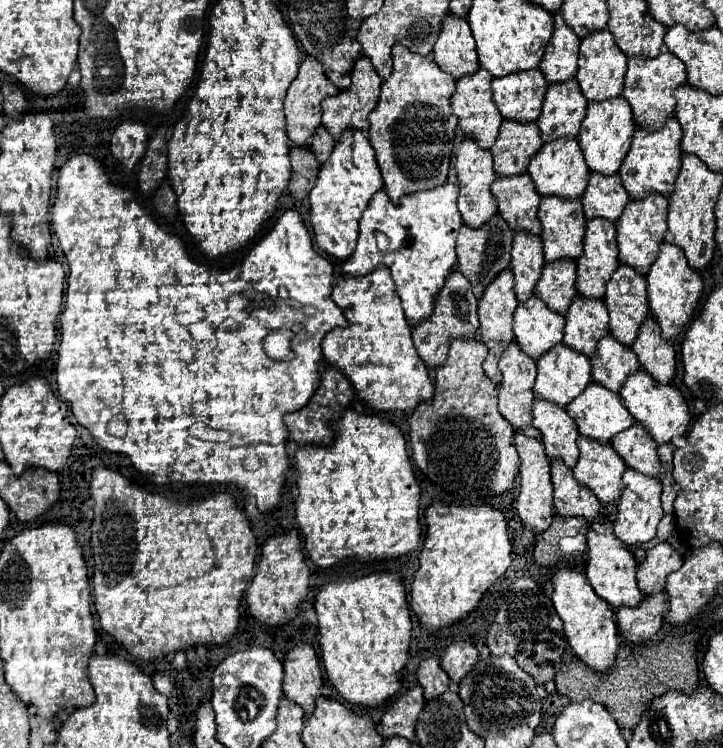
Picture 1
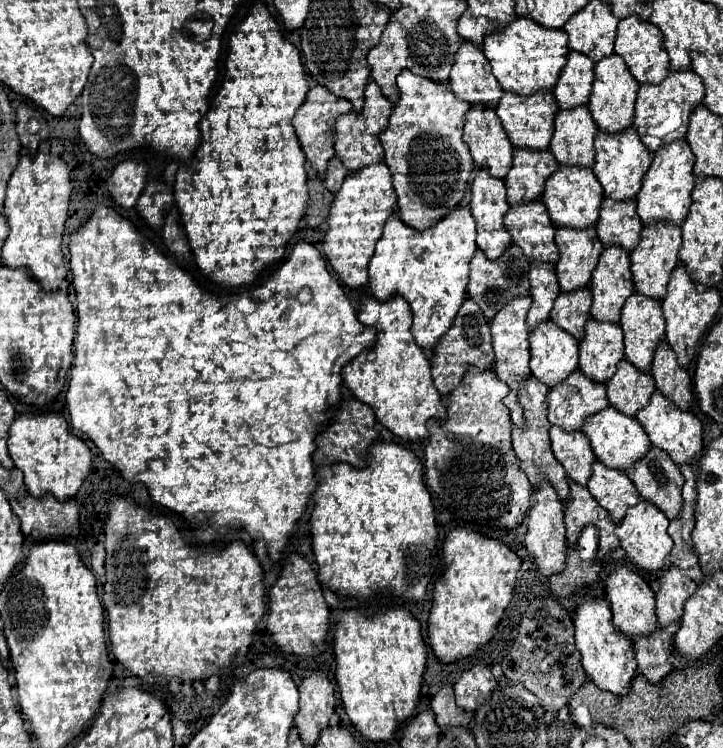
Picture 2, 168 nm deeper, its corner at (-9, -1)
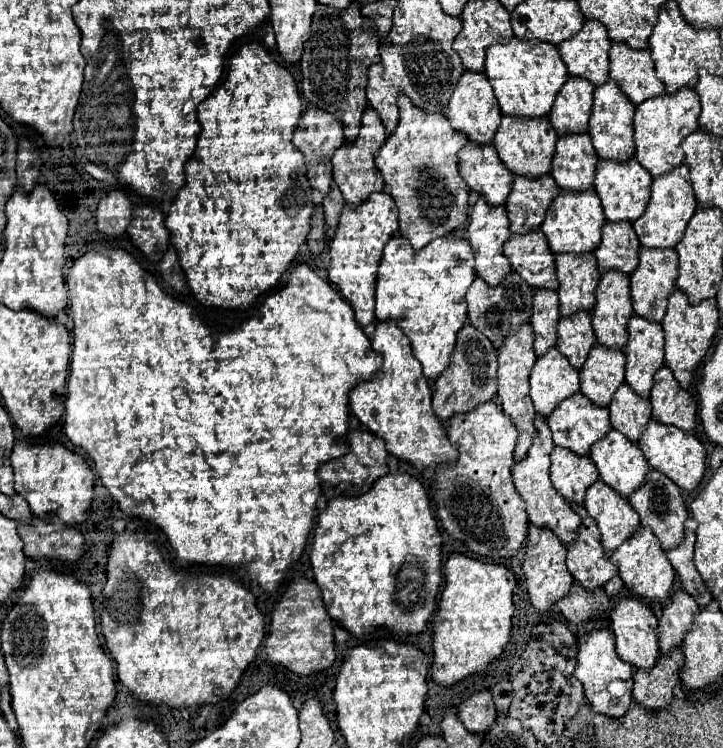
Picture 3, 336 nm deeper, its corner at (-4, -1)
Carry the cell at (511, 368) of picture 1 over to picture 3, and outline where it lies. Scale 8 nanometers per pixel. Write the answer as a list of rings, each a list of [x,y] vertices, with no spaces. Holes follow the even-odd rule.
[[[536,414],[534,426],[536,426],[536,434],[532,438],[532,446],[526,458],[514,462],[512,478],[514,478],[518,494],[522,494],[526,502],[526,514],[528,514],[530,524],[538,528],[550,528],[562,540],[562,544],[570,544],[574,540],[574,532],[578,528],[580,518],[578,514],[570,510],[568,502],[564,502],[564,498],[558,494],[558,490],[550,482],[550,450],[554,448],[554,442],[552,442],[550,428],[546,426],[546,418],[542,414]]]

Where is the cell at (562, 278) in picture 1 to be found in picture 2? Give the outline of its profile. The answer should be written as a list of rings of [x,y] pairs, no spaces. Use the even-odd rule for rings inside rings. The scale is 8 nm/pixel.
[[[577,290],[573,294],[559,294],[551,310],[551,320],[565,332],[569,332],[577,342],[585,336],[585,322],[589,320],[591,292]]]

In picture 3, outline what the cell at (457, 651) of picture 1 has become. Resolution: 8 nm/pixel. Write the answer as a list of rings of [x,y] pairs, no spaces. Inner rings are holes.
[[[490,690],[472,692],[468,698],[464,698],[458,704],[458,720],[470,730],[470,732],[486,732],[490,724],[496,718],[496,706],[492,702]]]

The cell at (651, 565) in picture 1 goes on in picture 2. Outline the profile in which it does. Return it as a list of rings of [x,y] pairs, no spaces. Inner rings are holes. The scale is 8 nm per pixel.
[[[669,568],[659,576],[659,586],[661,588],[655,594],[659,626],[679,622],[683,616],[683,604],[691,598],[691,594],[695,594],[697,584],[683,576],[679,568]]]

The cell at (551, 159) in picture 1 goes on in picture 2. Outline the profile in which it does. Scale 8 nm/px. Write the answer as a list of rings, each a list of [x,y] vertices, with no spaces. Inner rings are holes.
[[[559,166],[559,170],[545,184],[543,204],[547,206],[547,212],[549,212],[555,228],[585,230],[587,226],[595,226],[595,222],[599,220],[601,202],[603,202],[603,188],[599,186],[599,180],[595,178],[591,168]]]

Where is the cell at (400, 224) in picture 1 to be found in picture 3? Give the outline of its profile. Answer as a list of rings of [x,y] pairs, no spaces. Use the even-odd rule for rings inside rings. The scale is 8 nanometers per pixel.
[[[454,232],[446,236],[434,238],[430,244],[426,244],[420,250],[414,250],[412,244],[400,236],[394,234],[384,246],[380,264],[378,264],[378,278],[376,278],[376,318],[378,320],[396,320],[398,326],[404,330],[404,334],[412,342],[412,352],[416,360],[424,368],[424,376],[430,380],[436,380],[438,374],[448,366],[450,354],[454,350],[456,332],[466,322],[466,290],[474,282],[474,256],[472,246],[468,240],[458,238]]]

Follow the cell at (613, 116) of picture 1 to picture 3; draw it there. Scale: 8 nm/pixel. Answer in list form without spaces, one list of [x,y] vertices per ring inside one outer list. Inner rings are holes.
[[[632,156],[628,160],[598,160],[596,176],[594,176],[594,190],[602,200],[604,216],[610,222],[628,220],[634,222],[642,216],[642,210],[646,208],[646,198],[650,198],[650,178],[652,174],[640,166],[640,162]]]

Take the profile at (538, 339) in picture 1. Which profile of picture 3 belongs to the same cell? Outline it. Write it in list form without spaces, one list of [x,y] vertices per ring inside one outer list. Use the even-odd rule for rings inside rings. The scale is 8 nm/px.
[[[552,346],[544,356],[538,356],[530,374],[530,398],[536,412],[550,416],[562,398],[568,398],[578,390],[578,370],[568,362],[558,346]]]

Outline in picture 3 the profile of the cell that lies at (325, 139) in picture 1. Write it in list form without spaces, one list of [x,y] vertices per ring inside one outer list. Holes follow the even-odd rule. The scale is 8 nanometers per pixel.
[[[336,184],[330,186],[330,192],[326,194],[326,198],[324,198],[322,204],[324,204],[326,222],[334,228],[338,224],[338,214],[342,212],[342,206],[344,206],[344,198],[342,198],[342,194],[340,194],[340,190],[338,190]]]

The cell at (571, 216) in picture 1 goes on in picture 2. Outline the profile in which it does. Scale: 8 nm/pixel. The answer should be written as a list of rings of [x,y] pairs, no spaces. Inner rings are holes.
[[[557,228],[555,242],[559,248],[559,260],[555,264],[557,280],[563,292],[589,288],[591,272],[597,266],[603,244],[599,242],[595,228],[571,230]]]

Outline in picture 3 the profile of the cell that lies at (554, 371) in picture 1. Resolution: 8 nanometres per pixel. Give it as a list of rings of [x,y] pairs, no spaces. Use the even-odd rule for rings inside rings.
[[[580,392],[568,396],[552,410],[548,426],[556,446],[564,446],[580,456],[586,456],[590,446],[612,428],[608,408],[590,404]]]

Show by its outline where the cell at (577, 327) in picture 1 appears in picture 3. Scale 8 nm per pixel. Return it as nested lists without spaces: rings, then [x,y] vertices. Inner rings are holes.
[[[594,344],[582,370],[580,392],[598,406],[608,406],[616,388],[624,382],[624,352]]]

